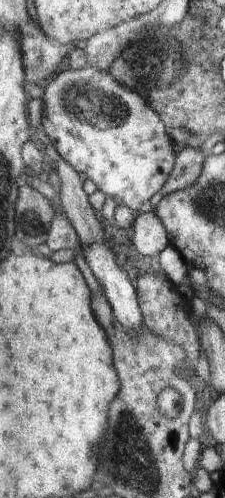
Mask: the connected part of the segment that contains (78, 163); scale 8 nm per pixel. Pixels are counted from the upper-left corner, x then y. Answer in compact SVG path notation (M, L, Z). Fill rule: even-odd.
M84 66L80 69L66 69L63 72L58 72L53 78L48 80L44 84L44 96L43 101L43 118L41 118L41 128L43 132L49 137L49 140L53 143L55 150L59 152L59 156L73 167L73 170L85 174L89 180L93 181L93 184L97 186L98 190L101 191L107 197L115 198L117 203L121 203L123 206L131 208L135 214L146 213L153 211L151 207L151 198L159 191L165 182L169 180L171 169L175 164L176 153L173 150L174 141L169 136L164 122L159 120L159 116L155 114L155 110L135 92L131 92L129 88L119 84L113 76L111 76L110 70L99 70L97 66Z

